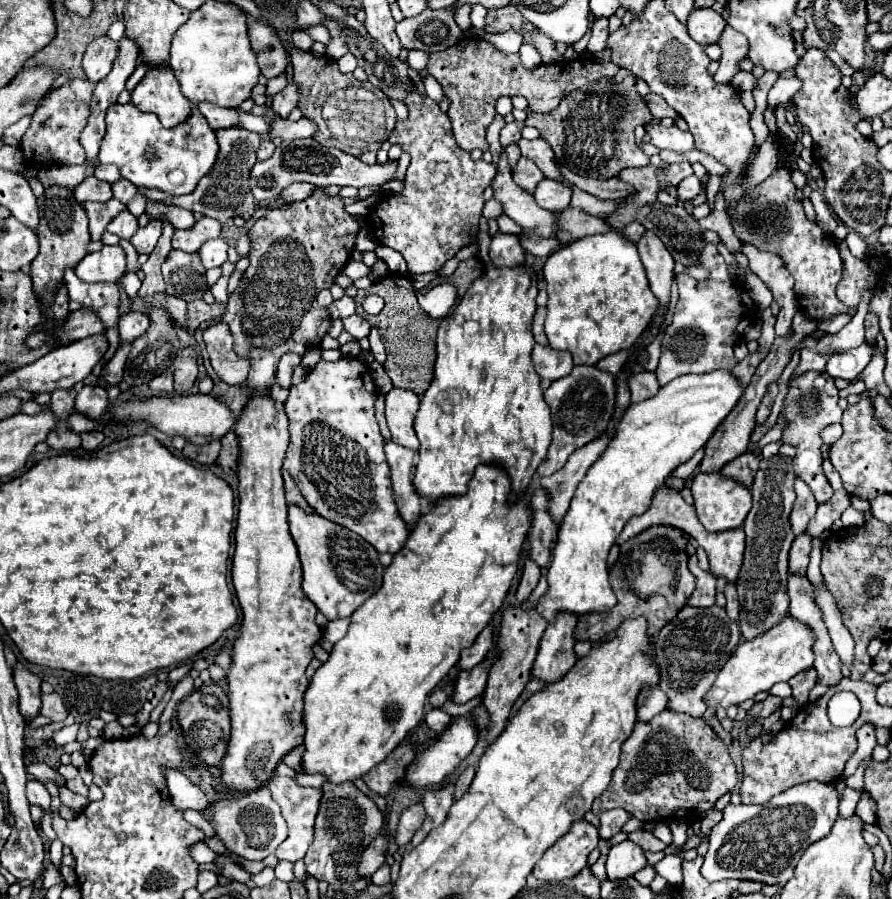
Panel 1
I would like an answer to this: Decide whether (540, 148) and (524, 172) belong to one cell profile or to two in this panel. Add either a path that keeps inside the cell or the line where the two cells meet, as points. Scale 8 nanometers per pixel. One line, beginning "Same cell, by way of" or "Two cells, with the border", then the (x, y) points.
Two cells, with the border (522, 157), (529, 158), (532, 162), (534, 162), (534, 164), (538, 166), (538, 168), (542, 171), (542, 174), (544, 174), (545, 177)

